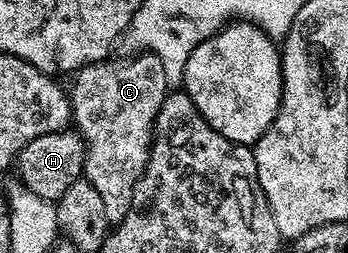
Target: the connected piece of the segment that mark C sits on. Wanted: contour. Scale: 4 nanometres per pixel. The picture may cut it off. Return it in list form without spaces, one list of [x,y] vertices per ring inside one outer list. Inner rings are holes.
[[[141,51],[129,55],[126,61],[113,60],[77,70],[71,77],[73,90],[70,88],[67,96],[72,124],[85,138],[84,180],[99,191],[103,207],[107,207],[107,219],[116,223],[124,219],[133,205],[135,183],[149,162],[161,104],[171,86],[159,55]]]

